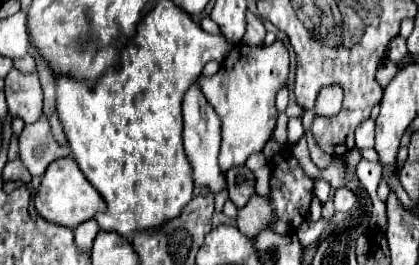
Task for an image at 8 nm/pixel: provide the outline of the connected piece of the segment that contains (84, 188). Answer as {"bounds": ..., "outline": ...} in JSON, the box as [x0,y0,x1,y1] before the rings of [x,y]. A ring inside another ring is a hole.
{"bounds":[34,157,106,227],"outline":[[[62,157],[58,161],[54,161],[46,173],[42,175],[42,183],[40,189],[34,197],[34,205],[36,211],[50,223],[62,225],[62,227],[78,227],[80,223],[92,219],[96,213],[104,211],[106,203],[102,199],[102,195],[92,187],[92,183],[84,177],[84,173],[80,171],[78,163],[74,161],[74,157]]]}

